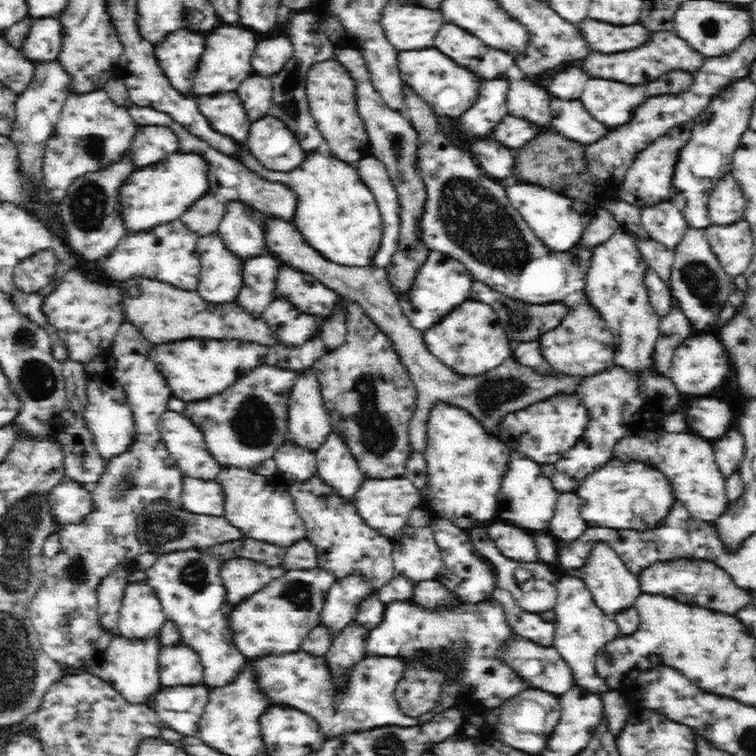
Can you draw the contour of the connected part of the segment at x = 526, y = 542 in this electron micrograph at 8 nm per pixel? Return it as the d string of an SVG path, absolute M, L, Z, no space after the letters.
M498 520L494 524L496 526L490 528L490 534L504 556L522 562L532 563L538 560L537 546L530 532Z

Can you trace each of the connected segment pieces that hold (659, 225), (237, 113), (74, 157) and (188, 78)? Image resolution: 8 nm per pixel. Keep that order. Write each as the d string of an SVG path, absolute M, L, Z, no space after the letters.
M670 201L645 206L640 220L649 238L668 250L674 250L690 229L684 215Z
M237 92L204 96L198 100L198 106L202 114L210 120L214 130L237 141L246 142L252 121Z
M106 89L70 95L64 104L60 121L47 140L43 157L44 184L51 190L56 202L64 198L68 186L76 177L120 160L124 152L131 148L139 127L138 123L134 123L129 110L118 107Z
M190 30L171 32L156 44L156 59L166 77L178 92L186 96L192 94L192 78L198 70L204 48L206 40Z

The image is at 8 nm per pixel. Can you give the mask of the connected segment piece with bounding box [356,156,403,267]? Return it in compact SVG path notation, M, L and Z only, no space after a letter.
M374 156L362 158L356 162L360 177L367 183L382 215L384 237L382 246L376 252L372 265L386 267L392 262L393 254L399 248L403 229L402 207L396 185L390 178L386 166Z

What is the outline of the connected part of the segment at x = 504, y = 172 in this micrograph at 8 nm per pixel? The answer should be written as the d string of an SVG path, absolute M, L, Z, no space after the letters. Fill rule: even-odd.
M474 142L469 146L476 163L490 178L513 178L517 166L516 152L496 142Z

